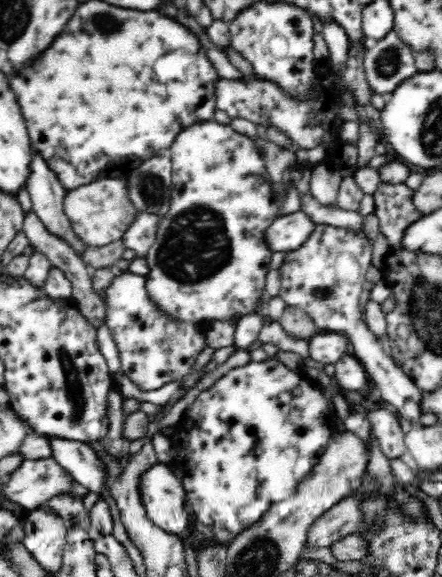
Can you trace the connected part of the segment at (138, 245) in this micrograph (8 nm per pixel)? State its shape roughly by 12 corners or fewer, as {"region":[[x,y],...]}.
{"region":[[137,212],[121,240],[144,256],[160,217]]}

